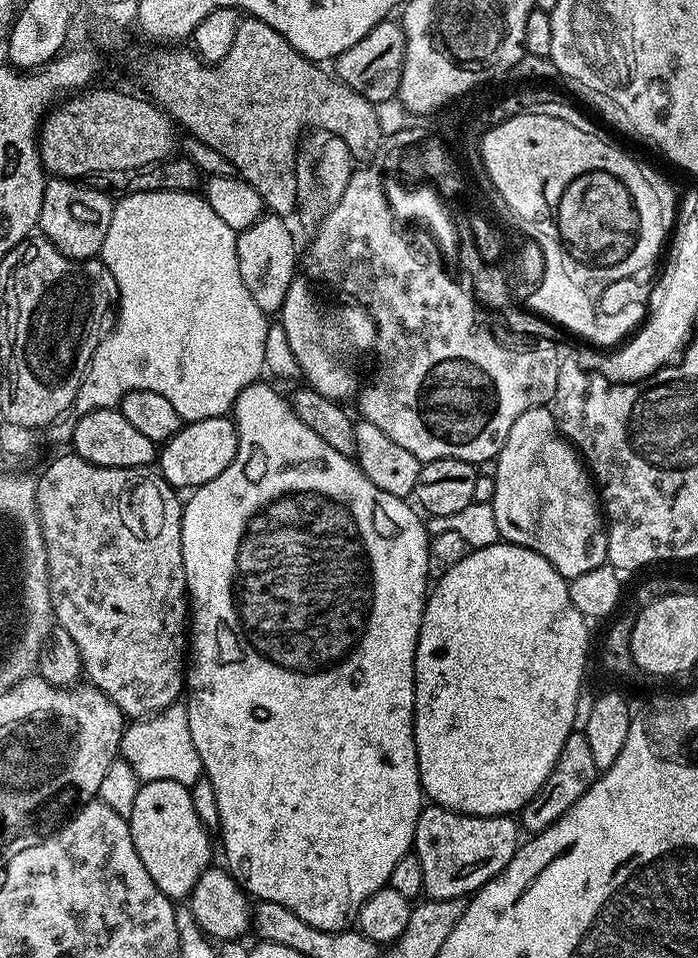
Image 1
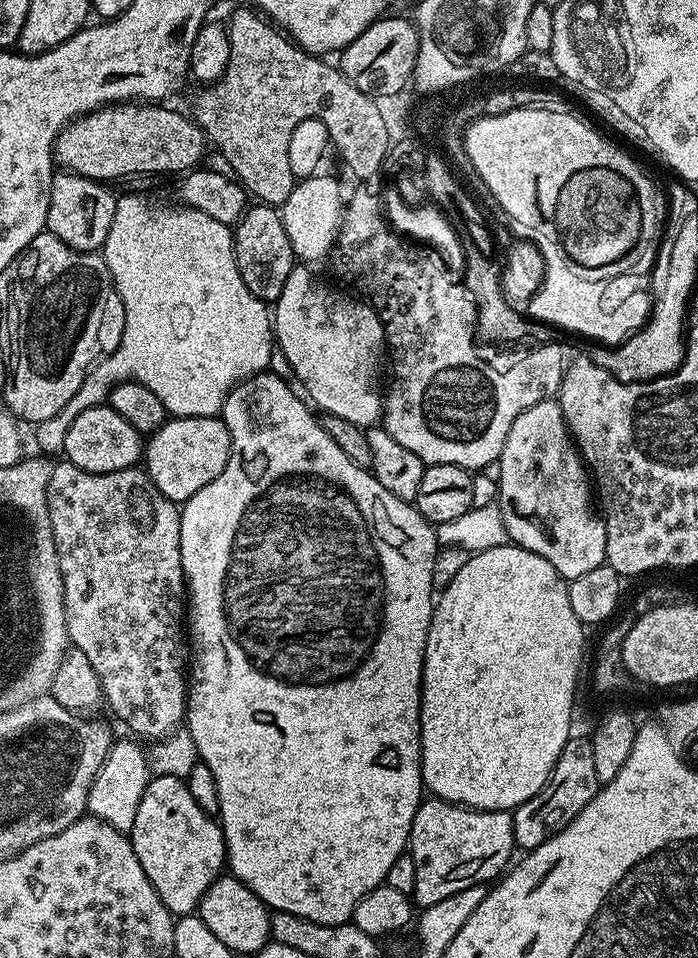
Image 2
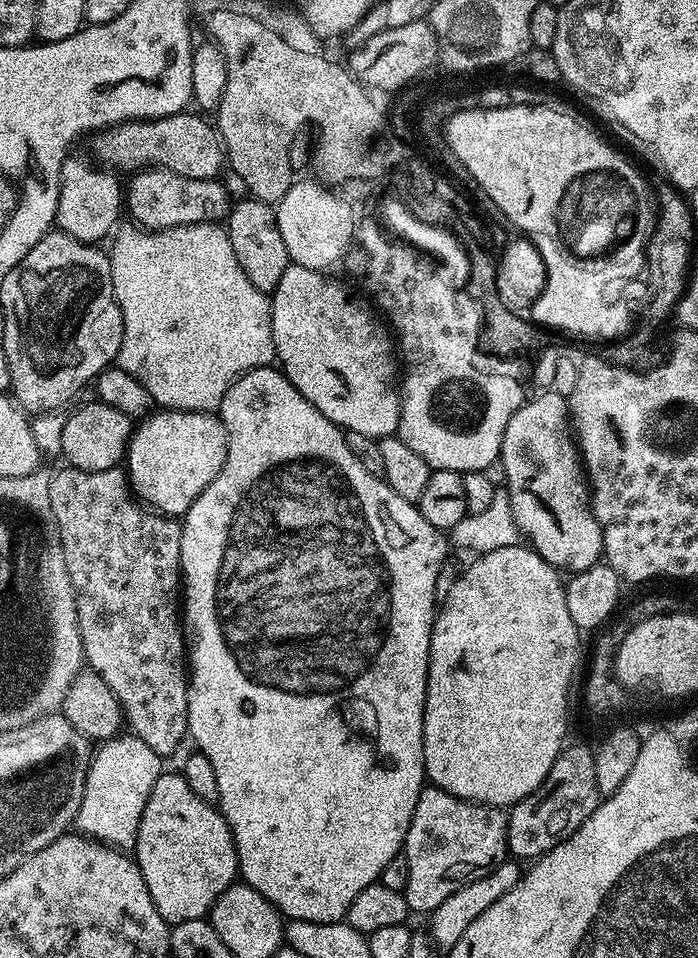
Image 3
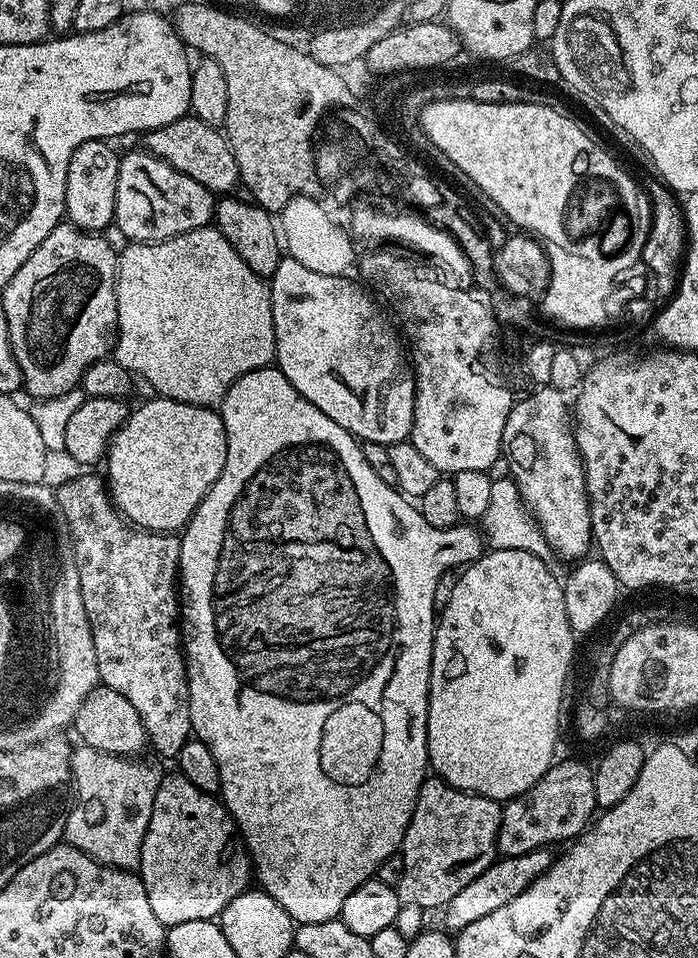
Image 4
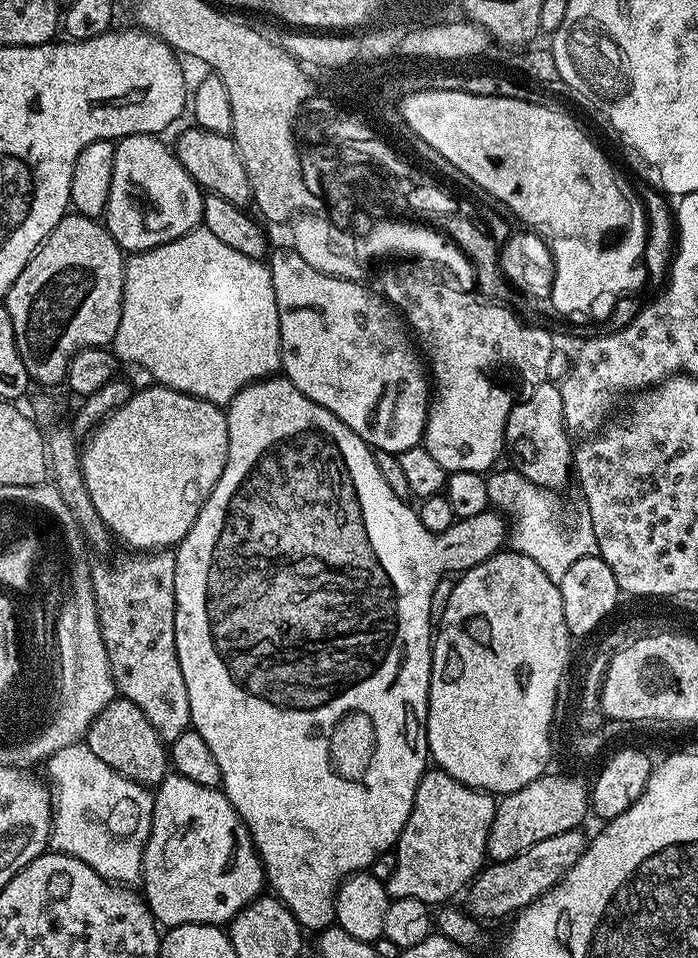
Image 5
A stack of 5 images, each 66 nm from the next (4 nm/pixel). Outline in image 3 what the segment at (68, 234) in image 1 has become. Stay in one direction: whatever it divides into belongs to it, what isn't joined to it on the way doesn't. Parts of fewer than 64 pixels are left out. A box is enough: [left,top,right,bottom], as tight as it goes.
[55,154,122,244]

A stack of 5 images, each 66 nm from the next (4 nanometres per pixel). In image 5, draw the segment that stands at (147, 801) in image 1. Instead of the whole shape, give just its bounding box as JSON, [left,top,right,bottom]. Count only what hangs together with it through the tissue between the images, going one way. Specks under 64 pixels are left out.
[142,776,266,929]

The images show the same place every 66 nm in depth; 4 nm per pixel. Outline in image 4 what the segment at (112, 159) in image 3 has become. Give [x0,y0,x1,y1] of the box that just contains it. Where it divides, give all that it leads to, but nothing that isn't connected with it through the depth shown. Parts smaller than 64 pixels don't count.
[143,115,240,194]

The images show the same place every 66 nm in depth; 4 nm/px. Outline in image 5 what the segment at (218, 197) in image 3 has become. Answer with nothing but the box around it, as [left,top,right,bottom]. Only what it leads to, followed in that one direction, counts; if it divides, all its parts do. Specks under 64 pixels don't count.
[102,135,204,254]

